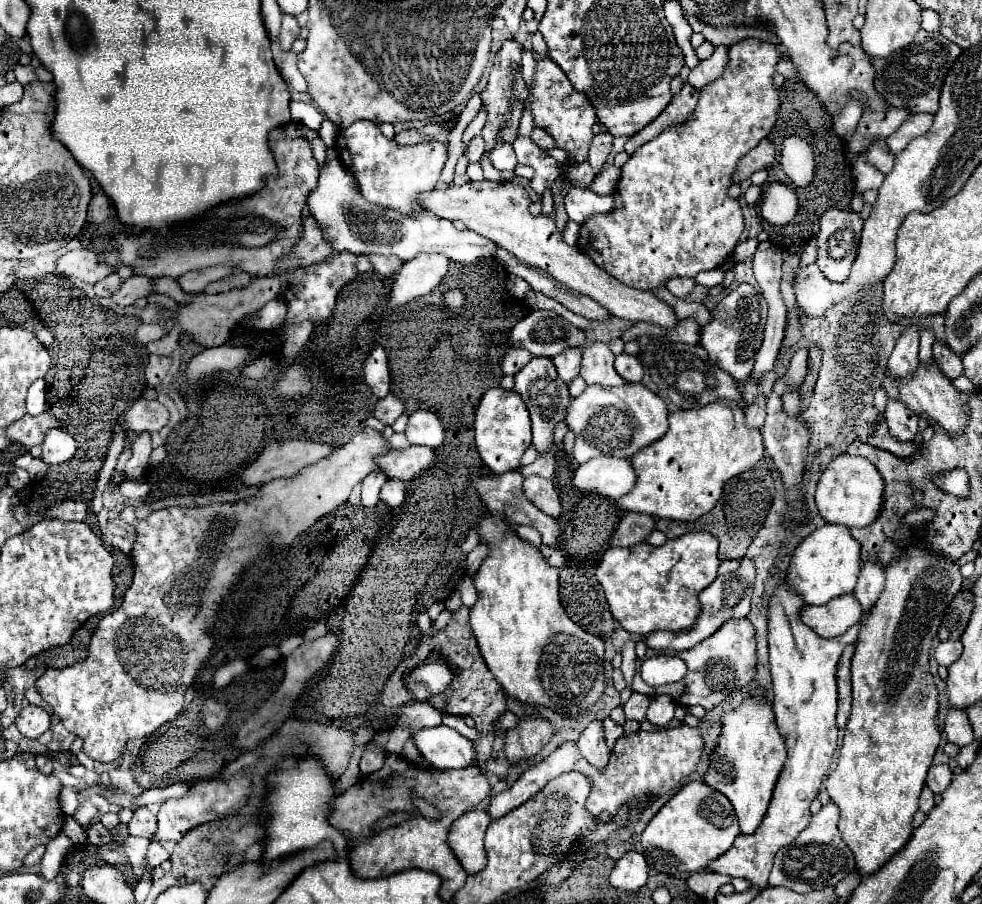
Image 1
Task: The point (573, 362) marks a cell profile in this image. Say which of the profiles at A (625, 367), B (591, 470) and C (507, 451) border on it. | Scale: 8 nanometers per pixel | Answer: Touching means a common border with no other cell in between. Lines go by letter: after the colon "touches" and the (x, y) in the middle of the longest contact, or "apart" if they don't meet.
A: apart
B: apart
C: apart

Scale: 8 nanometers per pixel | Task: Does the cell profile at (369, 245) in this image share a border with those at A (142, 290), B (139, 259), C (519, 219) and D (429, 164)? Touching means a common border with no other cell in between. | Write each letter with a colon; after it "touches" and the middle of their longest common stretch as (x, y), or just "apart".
A: apart
B: touches (313, 188)
C: touches (483, 236)
D: touches (364, 196)

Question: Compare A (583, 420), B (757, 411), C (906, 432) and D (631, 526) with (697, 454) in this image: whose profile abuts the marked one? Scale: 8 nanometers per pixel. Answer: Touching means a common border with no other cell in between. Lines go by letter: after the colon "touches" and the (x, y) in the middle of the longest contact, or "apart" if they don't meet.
A: touches (655, 440)
B: touches (745, 421)
C: apart
D: touches (640, 512)

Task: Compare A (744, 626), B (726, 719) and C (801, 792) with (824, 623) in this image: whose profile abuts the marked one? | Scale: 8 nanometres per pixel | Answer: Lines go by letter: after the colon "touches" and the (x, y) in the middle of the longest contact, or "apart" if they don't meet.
A: apart
B: apart
C: touches (816, 632)

